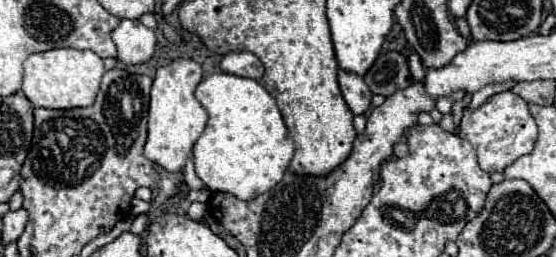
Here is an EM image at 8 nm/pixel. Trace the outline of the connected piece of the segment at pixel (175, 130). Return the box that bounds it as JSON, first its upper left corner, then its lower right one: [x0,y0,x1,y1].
[144,58,208,172]

